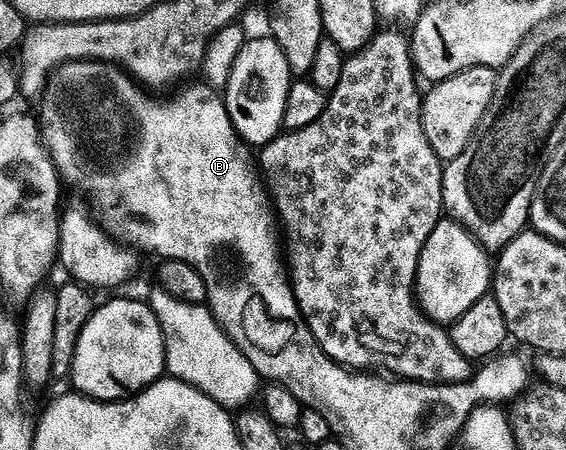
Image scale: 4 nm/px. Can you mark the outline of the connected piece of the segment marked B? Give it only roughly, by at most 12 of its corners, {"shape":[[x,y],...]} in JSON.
{"shape":[[63,67],[39,115],[115,243],[201,273],[260,380],[333,405],[210,85]]}

